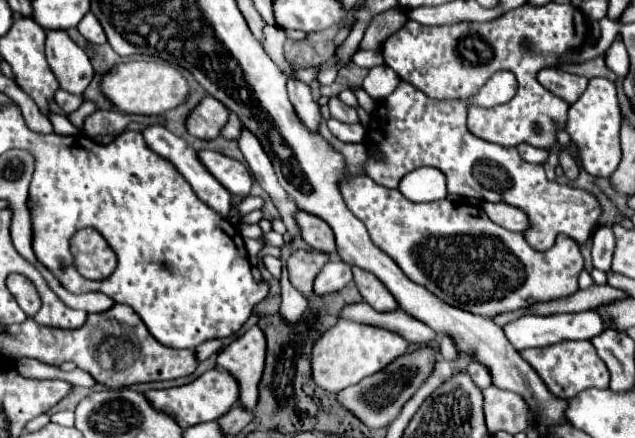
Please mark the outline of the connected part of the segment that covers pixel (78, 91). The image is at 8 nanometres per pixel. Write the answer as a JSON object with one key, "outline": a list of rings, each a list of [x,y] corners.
{"outline":[[[47,31],[47,61],[59,81],[59,87],[71,95],[83,95],[93,79],[93,67],[83,49],[79,49],[65,31]]]}

